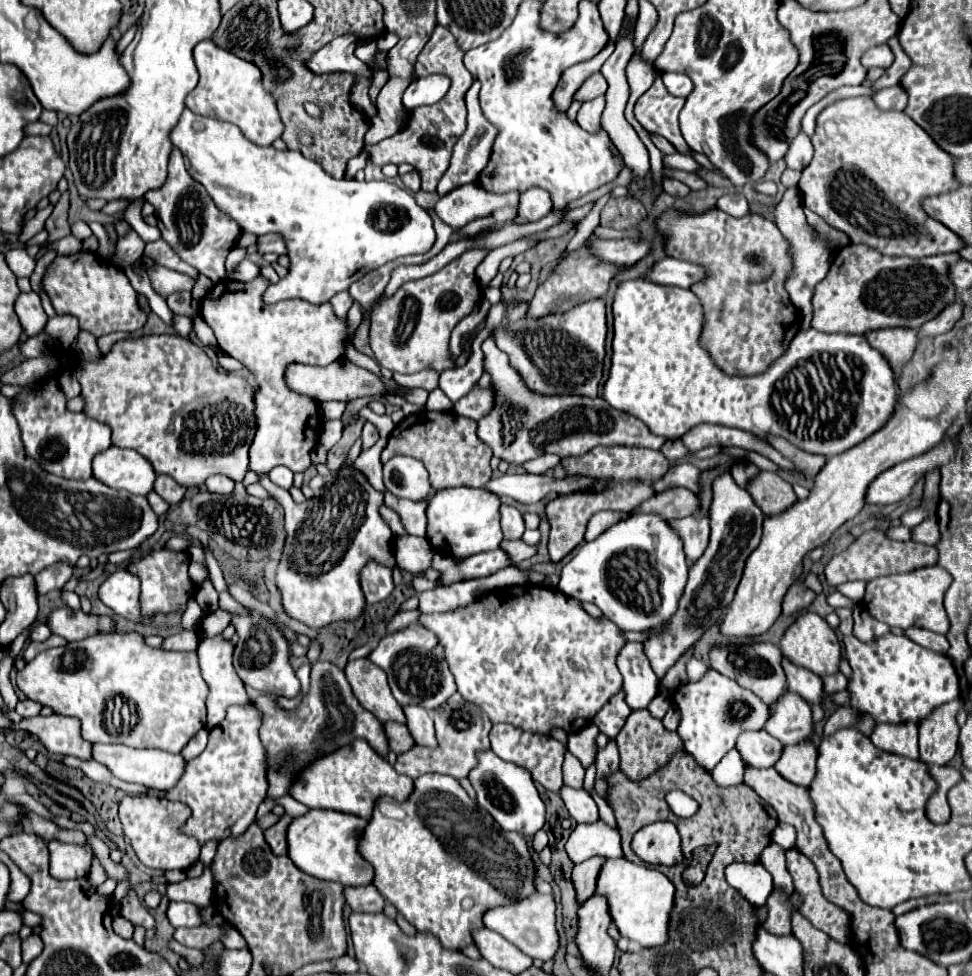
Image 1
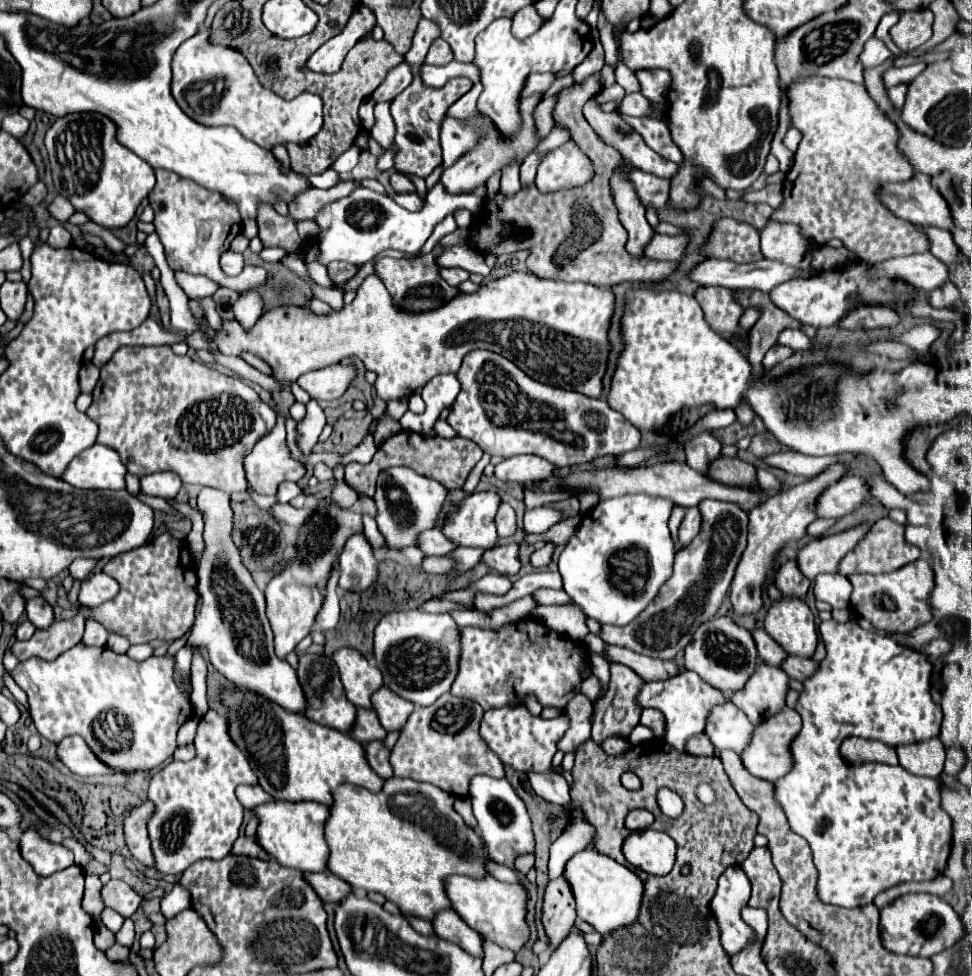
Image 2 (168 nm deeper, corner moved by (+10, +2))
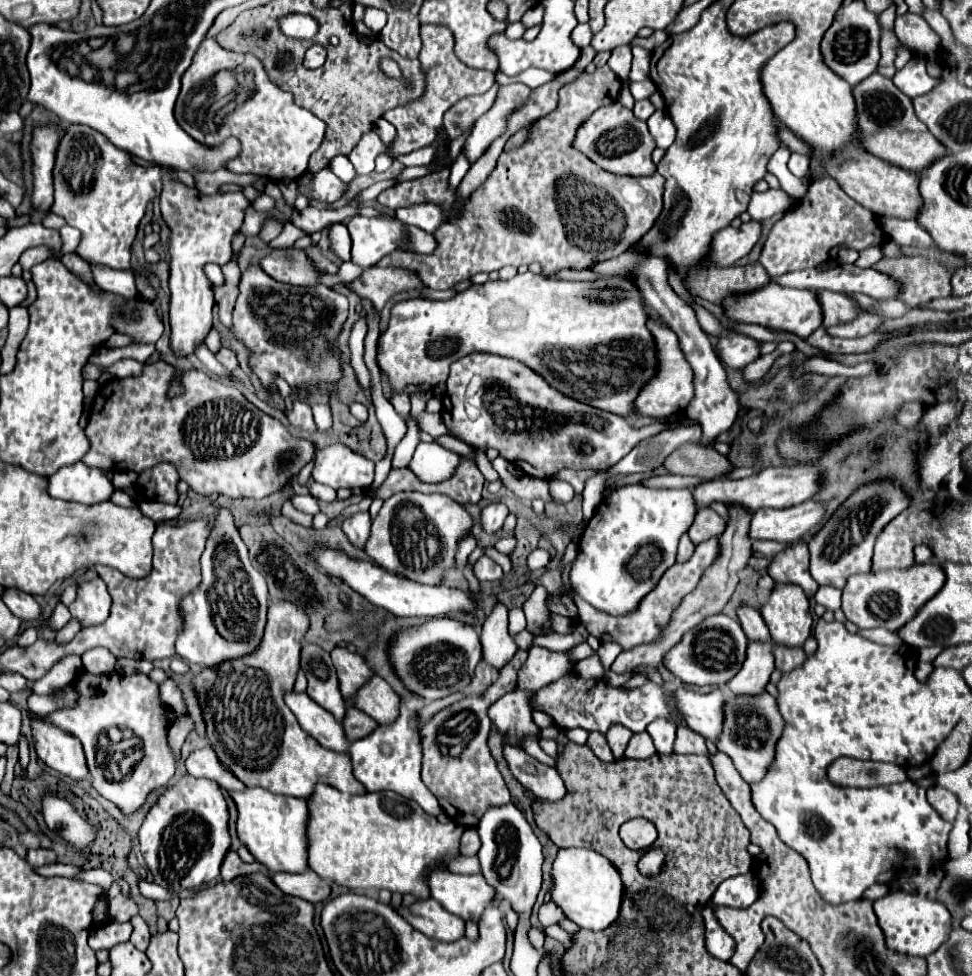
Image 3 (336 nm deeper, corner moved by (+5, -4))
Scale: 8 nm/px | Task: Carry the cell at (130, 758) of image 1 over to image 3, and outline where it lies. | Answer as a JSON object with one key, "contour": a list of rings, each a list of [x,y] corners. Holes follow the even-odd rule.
{"contour":[[[43,718],[31,720],[31,726],[35,736],[35,750],[49,768],[73,780],[89,778],[87,758],[83,754],[81,742],[75,736],[49,726]]]}

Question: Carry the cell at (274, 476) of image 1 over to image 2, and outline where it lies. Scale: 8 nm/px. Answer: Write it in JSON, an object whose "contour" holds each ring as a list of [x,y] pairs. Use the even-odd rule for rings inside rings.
{"contour":[[[282,482],[276,498],[278,498],[280,504],[288,504],[288,502],[290,502],[292,498],[296,498],[298,494],[302,494],[302,488],[300,488],[298,484],[294,484],[294,482]]]}

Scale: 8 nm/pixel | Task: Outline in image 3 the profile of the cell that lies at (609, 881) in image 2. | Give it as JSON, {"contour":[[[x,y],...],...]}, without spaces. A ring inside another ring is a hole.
{"contour":[[[567,848],[559,850],[553,862],[553,902],[563,906],[563,912],[577,926],[599,932],[611,926],[619,918],[623,902],[623,882],[615,866],[601,854],[593,850]]]}

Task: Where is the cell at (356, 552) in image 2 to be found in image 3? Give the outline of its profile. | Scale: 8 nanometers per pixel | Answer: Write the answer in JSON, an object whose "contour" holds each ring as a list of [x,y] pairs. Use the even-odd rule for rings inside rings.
{"contour":[[[359,512],[351,518],[347,518],[343,524],[341,524],[345,536],[349,538],[349,542],[363,550],[367,540],[369,540],[369,534],[371,534],[371,518],[369,518],[369,512]]]}

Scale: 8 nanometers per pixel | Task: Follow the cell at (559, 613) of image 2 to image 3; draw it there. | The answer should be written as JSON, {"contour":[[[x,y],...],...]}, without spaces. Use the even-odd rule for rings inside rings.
{"contour":[[[511,608],[511,612],[509,612],[509,634],[513,636],[521,630],[525,630],[525,614],[519,608]]]}

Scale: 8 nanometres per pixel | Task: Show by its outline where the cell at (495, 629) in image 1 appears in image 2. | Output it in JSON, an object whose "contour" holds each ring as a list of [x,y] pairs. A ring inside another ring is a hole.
{"contour":[[[518,620],[500,630],[462,628],[460,672],[452,684],[452,694],[478,702],[484,710],[506,704],[522,704],[526,694],[534,694],[542,706],[564,708],[580,692],[580,670],[586,662],[586,648],[572,638],[546,628],[538,620]]]}

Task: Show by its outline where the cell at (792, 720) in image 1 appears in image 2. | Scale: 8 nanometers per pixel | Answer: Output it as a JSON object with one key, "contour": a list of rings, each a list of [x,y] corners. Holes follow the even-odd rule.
{"contour":[[[758,662],[754,676],[742,692],[732,692],[730,702],[736,704],[752,724],[762,722],[766,714],[776,714],[784,708],[784,696],[788,690],[788,676],[780,668]]]}

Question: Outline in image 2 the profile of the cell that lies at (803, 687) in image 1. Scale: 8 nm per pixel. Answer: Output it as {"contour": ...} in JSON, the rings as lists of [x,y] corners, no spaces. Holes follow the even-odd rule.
{"contour":[[[752,628],[750,630],[752,636],[754,636],[754,642],[756,642],[756,650],[758,650],[758,656],[760,660],[772,664],[772,666],[780,666],[782,660],[786,658],[786,652],[782,650],[782,646],[772,640],[764,628]]]}

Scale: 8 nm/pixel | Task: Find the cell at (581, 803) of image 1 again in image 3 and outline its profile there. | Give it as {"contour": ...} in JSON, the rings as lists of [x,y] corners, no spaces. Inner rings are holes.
{"contour":[[[505,744],[503,748],[505,748],[505,758],[509,762],[513,776],[527,790],[531,790],[537,798],[547,800],[547,802],[557,802],[563,798],[565,784],[555,768],[549,768],[549,766],[537,762],[523,750],[515,750],[515,746]]]}

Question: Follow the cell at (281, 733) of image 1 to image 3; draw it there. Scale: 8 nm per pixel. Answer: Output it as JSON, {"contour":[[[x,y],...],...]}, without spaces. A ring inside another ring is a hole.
{"contour":[[[305,644],[301,650],[301,670],[307,676],[307,694],[325,710],[329,710],[337,722],[343,722],[347,714],[347,702],[339,692],[337,670],[325,652],[317,644]]]}

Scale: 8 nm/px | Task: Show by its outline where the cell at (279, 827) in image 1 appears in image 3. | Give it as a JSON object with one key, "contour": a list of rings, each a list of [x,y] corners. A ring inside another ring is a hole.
{"contour":[[[229,850],[229,852],[227,852],[227,858],[223,860],[223,866],[221,866],[221,878],[223,878],[223,880],[231,880],[231,878],[235,878],[235,876],[239,876],[239,874],[259,872],[261,866],[263,866],[263,864],[259,864],[257,860],[251,862],[251,864],[247,864],[247,862],[243,862],[243,860],[239,858],[239,854],[237,854],[235,850]]]}

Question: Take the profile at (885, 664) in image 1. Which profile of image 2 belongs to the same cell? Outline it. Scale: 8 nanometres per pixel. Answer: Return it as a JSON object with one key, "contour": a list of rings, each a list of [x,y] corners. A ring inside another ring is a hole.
{"contour":[[[828,620],[818,626],[818,632],[826,646],[826,656],[818,672],[802,682],[804,690],[796,702],[796,712],[802,716],[802,730],[790,744],[792,770],[774,782],[774,798],[784,810],[790,828],[806,838],[812,848],[814,866],[818,870],[818,898],[824,904],[856,908],[870,904],[878,892],[900,882],[920,882],[940,876],[952,848],[952,820],[940,806],[937,779],[914,776],[900,766],[846,764],[838,746],[850,736],[886,738],[886,744],[892,748],[934,738],[940,732],[942,708],[932,700],[932,664],[922,652],[902,646],[892,638],[862,630],[858,624],[850,622],[838,624]],[[894,684],[926,684],[926,702],[912,702],[912,690],[908,686],[894,688]]]}

